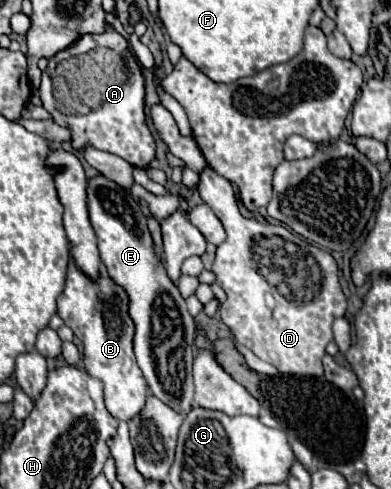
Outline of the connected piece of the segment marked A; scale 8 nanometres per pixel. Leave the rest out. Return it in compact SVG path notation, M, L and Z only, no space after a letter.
M107 27L107 31L97 37L81 37L81 41L73 45L73 49L65 49L65 53L57 53L57 57L51 57L47 69L43 71L39 93L43 107L51 113L53 121L61 127L67 127L73 133L75 149L81 149L87 143L91 143L101 151L113 153L129 161L133 167L145 167L155 157L155 139L145 123L143 111L143 69L139 67L135 55L129 51L127 39L119 35L115 29Z

